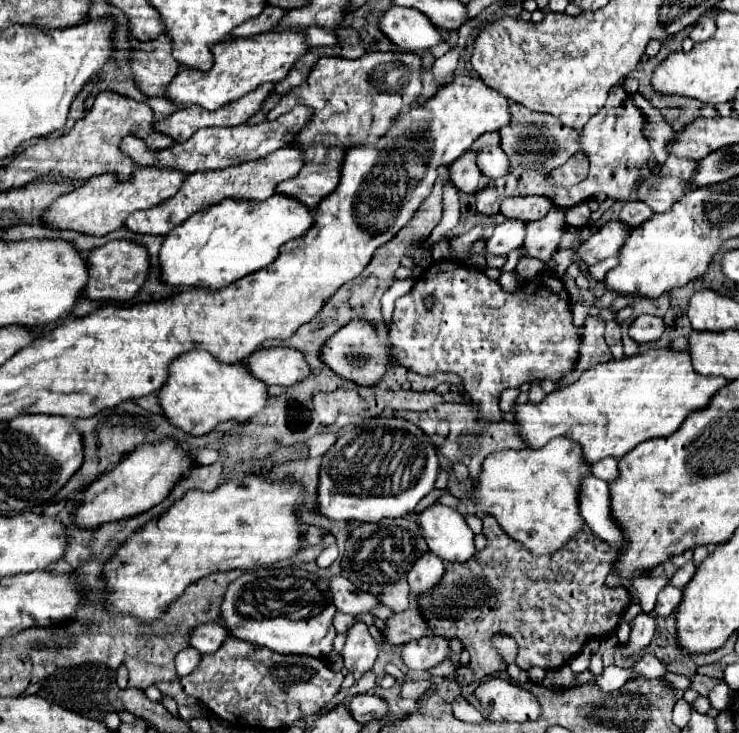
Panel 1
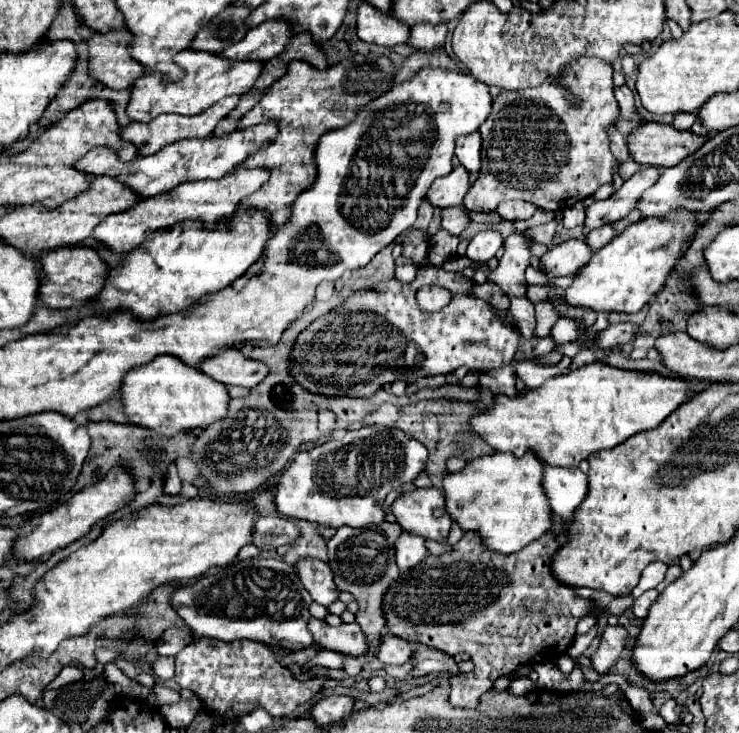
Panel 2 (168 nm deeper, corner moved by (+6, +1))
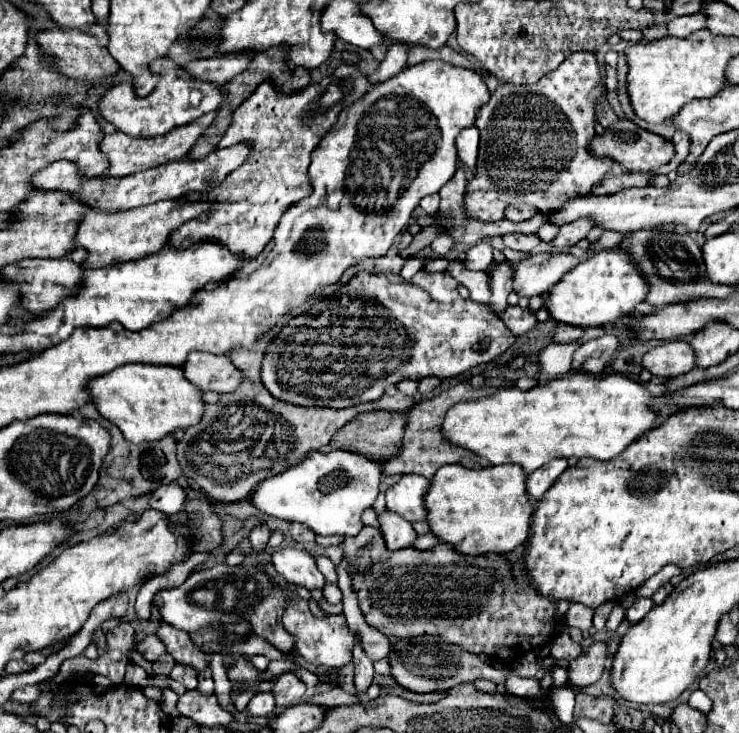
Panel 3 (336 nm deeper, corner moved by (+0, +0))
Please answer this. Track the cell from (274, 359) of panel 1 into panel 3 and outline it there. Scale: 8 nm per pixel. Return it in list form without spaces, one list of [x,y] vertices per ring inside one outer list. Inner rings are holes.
[[[191,353],[191,357],[187,357],[187,365],[183,365],[183,371],[185,377],[203,391],[231,393],[243,383],[243,371],[231,365],[227,355]]]

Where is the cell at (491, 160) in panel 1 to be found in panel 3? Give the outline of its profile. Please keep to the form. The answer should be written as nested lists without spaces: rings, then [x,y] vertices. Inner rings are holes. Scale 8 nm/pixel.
[[[467,127],[459,133],[457,137],[457,151],[459,151],[459,159],[467,165],[467,167],[475,167],[477,163],[477,151],[479,151],[479,129],[477,127]]]

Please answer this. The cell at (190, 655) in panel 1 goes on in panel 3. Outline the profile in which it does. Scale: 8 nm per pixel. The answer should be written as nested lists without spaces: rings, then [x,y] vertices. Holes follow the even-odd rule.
[[[165,653],[165,655],[161,655],[161,657],[153,663],[153,673],[155,673],[155,675],[165,675],[165,677],[167,677],[175,665],[177,665],[175,659],[173,659],[169,653]]]

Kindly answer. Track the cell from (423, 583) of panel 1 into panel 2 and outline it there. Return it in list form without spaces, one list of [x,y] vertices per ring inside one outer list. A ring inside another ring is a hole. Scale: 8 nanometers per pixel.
[[[401,532],[401,536],[397,538],[397,552],[395,552],[395,562],[399,570],[409,570],[417,566],[427,554],[429,552],[425,548],[425,538]]]

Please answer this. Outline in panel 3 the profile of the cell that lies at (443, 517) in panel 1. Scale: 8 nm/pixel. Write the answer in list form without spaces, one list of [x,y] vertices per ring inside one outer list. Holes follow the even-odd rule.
[[[405,475],[397,485],[389,487],[387,493],[387,509],[401,515],[409,523],[427,521],[425,495],[431,487],[431,481],[421,475]]]

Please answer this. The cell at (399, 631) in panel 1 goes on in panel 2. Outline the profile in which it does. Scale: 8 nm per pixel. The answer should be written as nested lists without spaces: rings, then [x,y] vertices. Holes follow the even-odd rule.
[[[311,618],[309,632],[313,632],[313,644],[319,650],[333,650],[345,656],[361,656],[367,650],[365,634],[361,632],[359,624],[339,624],[337,628],[325,624],[323,620]]]

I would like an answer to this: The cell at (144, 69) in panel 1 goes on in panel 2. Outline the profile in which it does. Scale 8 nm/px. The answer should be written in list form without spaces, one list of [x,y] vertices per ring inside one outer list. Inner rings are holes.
[[[93,34],[89,38],[89,76],[97,82],[113,88],[125,90],[133,86],[133,80],[143,74],[143,66],[129,56],[127,44],[117,44],[117,40],[105,34]]]

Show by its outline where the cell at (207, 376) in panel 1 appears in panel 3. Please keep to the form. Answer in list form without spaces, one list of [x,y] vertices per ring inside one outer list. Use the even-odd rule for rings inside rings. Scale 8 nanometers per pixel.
[[[123,365],[89,385],[97,411],[115,423],[127,441],[149,443],[171,435],[175,429],[197,425],[205,415],[203,391],[185,379],[181,367],[171,365]]]

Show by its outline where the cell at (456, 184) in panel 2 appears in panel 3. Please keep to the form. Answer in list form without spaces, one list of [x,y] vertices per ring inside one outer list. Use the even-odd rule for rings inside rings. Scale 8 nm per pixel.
[[[439,193],[427,195],[427,197],[423,197],[423,201],[419,203],[419,207],[421,207],[427,215],[435,215],[435,213],[437,213],[437,207],[439,207],[439,201],[441,201]]]

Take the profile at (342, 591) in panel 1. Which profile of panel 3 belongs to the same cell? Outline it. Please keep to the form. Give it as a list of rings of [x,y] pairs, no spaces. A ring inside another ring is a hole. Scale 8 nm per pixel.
[[[287,547],[273,553],[273,565],[285,581],[305,587],[307,591],[325,587],[325,577],[317,567],[315,557],[301,547]]]

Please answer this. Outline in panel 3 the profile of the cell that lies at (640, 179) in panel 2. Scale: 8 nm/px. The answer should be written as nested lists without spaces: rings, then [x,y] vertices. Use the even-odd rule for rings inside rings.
[[[581,219],[581,221],[573,221],[561,227],[559,235],[553,239],[553,245],[557,251],[569,251],[579,239],[585,239],[587,233],[595,227],[595,223],[591,219]]]

